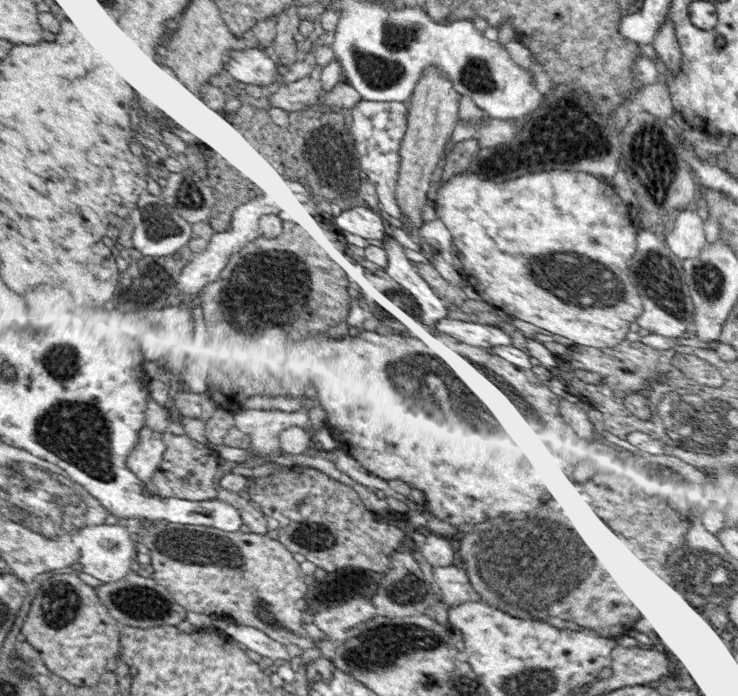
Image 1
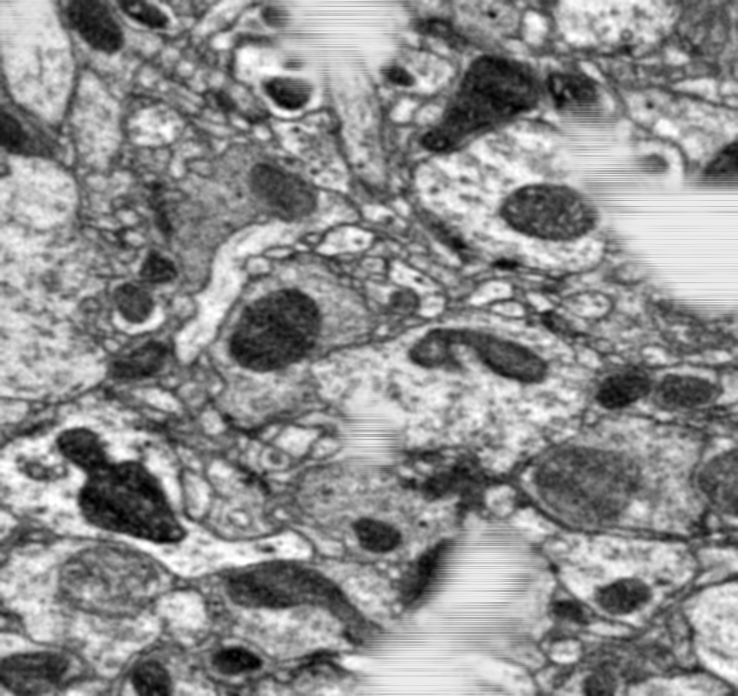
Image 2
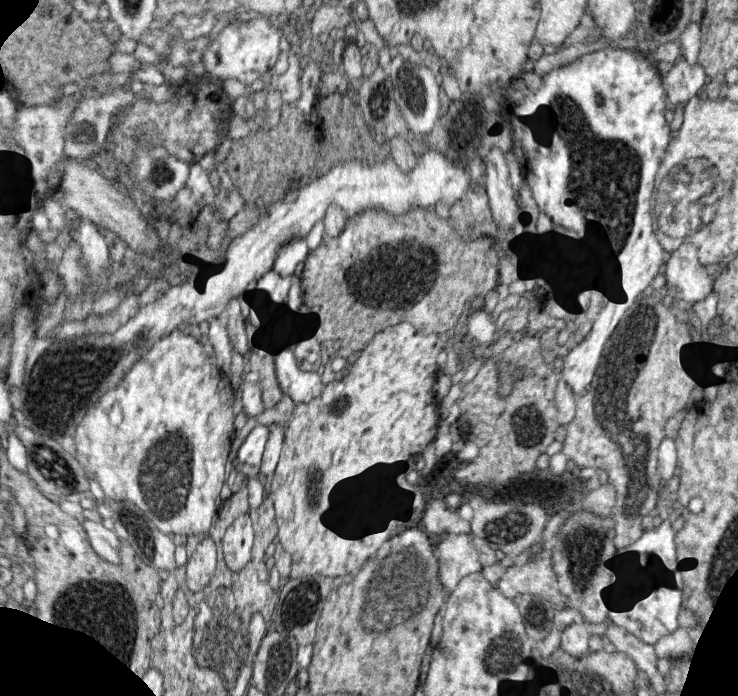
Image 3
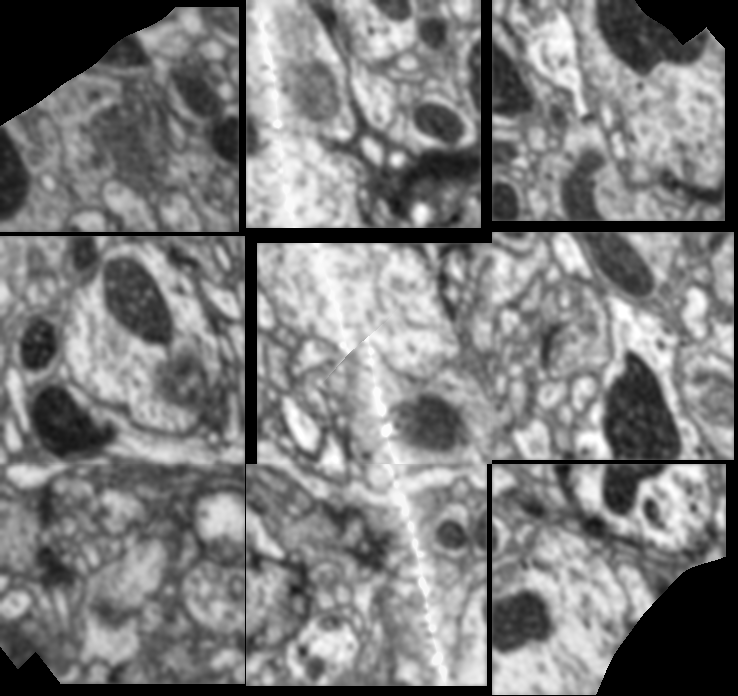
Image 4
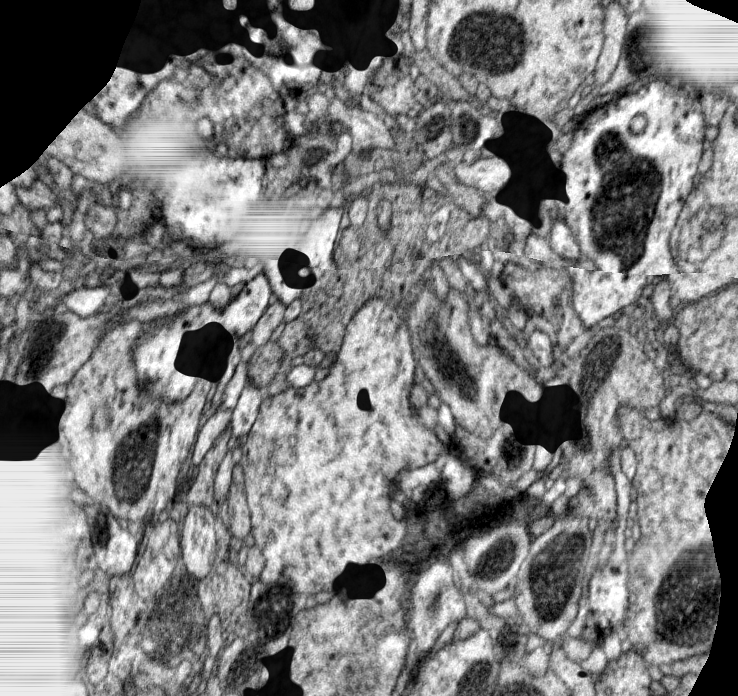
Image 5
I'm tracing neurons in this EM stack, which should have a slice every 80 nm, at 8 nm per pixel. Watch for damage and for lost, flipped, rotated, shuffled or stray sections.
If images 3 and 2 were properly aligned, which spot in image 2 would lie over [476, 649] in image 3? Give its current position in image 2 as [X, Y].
[626, 572]

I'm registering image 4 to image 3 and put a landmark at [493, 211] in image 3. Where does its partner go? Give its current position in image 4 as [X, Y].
[524, 441]

